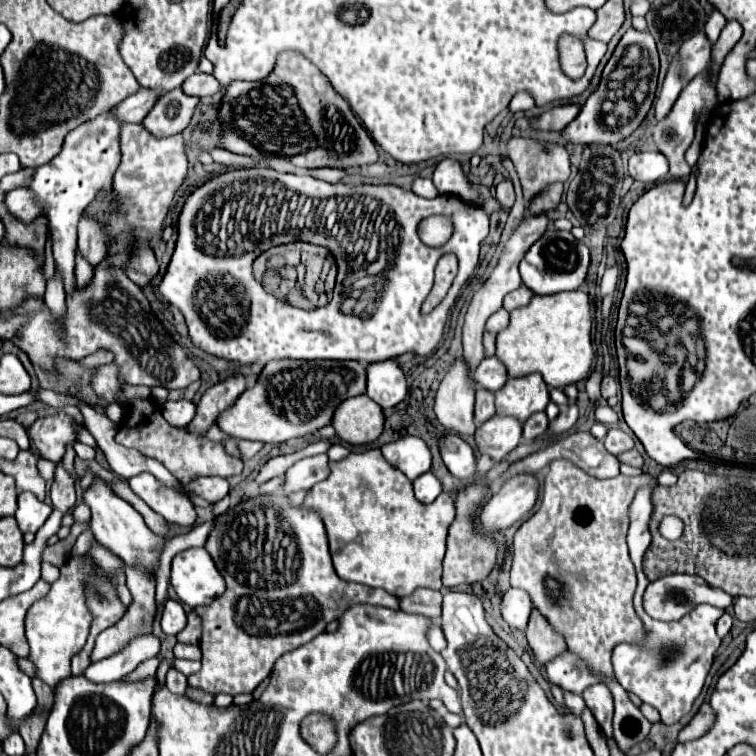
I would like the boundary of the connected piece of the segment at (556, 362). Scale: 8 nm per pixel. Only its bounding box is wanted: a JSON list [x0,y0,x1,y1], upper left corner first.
[496,291,594,389]

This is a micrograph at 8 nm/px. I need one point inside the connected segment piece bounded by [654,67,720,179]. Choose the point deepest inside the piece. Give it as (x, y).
(673, 136)

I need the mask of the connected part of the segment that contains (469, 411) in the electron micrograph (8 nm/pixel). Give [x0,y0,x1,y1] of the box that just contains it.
[434,359,474,437]

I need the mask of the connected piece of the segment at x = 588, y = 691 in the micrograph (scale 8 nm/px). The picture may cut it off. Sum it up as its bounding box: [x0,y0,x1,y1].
[582,683,614,737]

